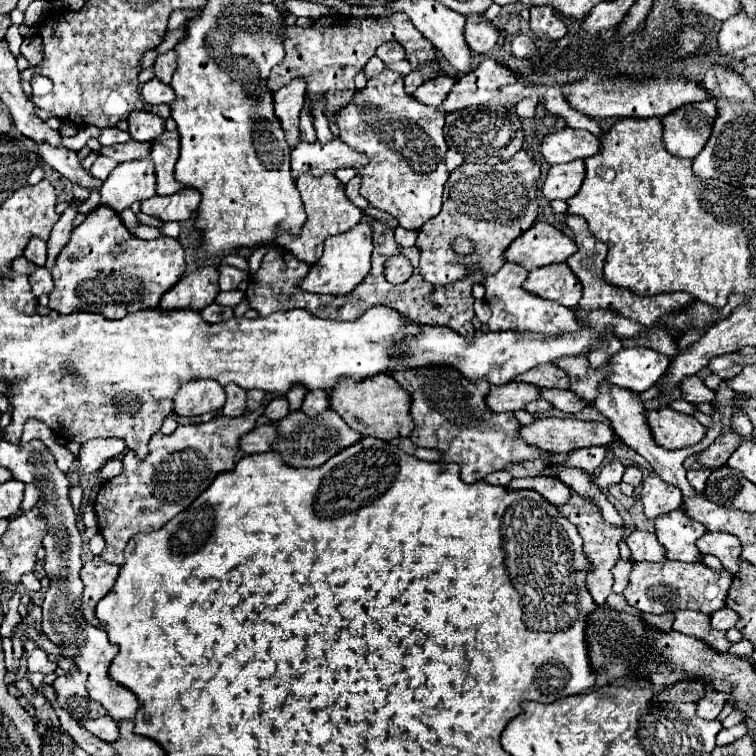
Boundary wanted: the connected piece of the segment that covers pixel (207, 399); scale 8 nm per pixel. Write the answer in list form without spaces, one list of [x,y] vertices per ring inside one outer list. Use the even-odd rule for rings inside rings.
[[[193,379],[187,381],[175,397],[175,413],[183,417],[199,417],[209,411],[219,411],[225,405],[225,391],[217,381]]]

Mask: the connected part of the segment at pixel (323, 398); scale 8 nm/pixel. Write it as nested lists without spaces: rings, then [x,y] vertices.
[[[325,391],[307,393],[303,407],[301,407],[301,411],[307,413],[309,417],[317,417],[317,415],[325,413],[327,409],[329,409],[329,393],[325,393]]]

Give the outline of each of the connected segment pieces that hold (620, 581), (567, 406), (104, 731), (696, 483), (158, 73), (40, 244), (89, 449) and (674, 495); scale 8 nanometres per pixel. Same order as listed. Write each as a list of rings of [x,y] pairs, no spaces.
[[[617,561],[617,565],[613,567],[613,577],[615,577],[615,583],[613,583],[613,593],[623,593],[625,587],[627,587],[627,577],[633,569],[633,563],[629,561]]]
[[[543,389],[541,399],[549,401],[555,409],[559,409],[563,413],[579,413],[579,411],[583,411],[587,407],[585,401],[581,401],[577,397],[577,393],[563,391],[563,389]]]
[[[101,717],[101,719],[95,719],[95,721],[83,721],[81,723],[87,731],[91,731],[95,737],[103,739],[103,741],[117,741],[119,737],[119,729],[117,729],[117,723],[111,719],[111,717]]]
[[[699,469],[699,471],[687,471],[687,479],[689,479],[689,483],[691,483],[691,487],[695,489],[695,493],[697,495],[703,495],[703,491],[705,491],[705,481],[707,481],[707,477],[711,475],[711,471],[709,469]]]
[[[167,51],[165,55],[159,55],[159,57],[155,59],[155,63],[153,63],[151,69],[153,69],[153,75],[155,75],[159,81],[169,83],[175,67],[177,67],[177,63],[175,63],[175,53],[173,53],[173,51]]]
[[[31,239],[29,241],[29,245],[25,247],[25,253],[23,253],[31,263],[35,263],[35,265],[45,265],[45,259],[47,259],[47,245],[45,245],[45,241],[41,241],[41,239]]]
[[[107,437],[107,439],[93,439],[81,445],[79,451],[79,465],[85,473],[93,473],[101,469],[109,459],[115,459],[123,455],[127,449],[125,441],[117,437]]]
[[[651,471],[649,477],[643,481],[641,503],[645,507],[645,515],[649,519],[655,519],[659,515],[665,515],[665,513],[677,509],[683,503],[683,493],[675,485],[661,481],[661,477],[657,477]]]

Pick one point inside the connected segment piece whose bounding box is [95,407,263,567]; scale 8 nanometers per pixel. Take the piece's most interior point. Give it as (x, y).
(180, 466)

